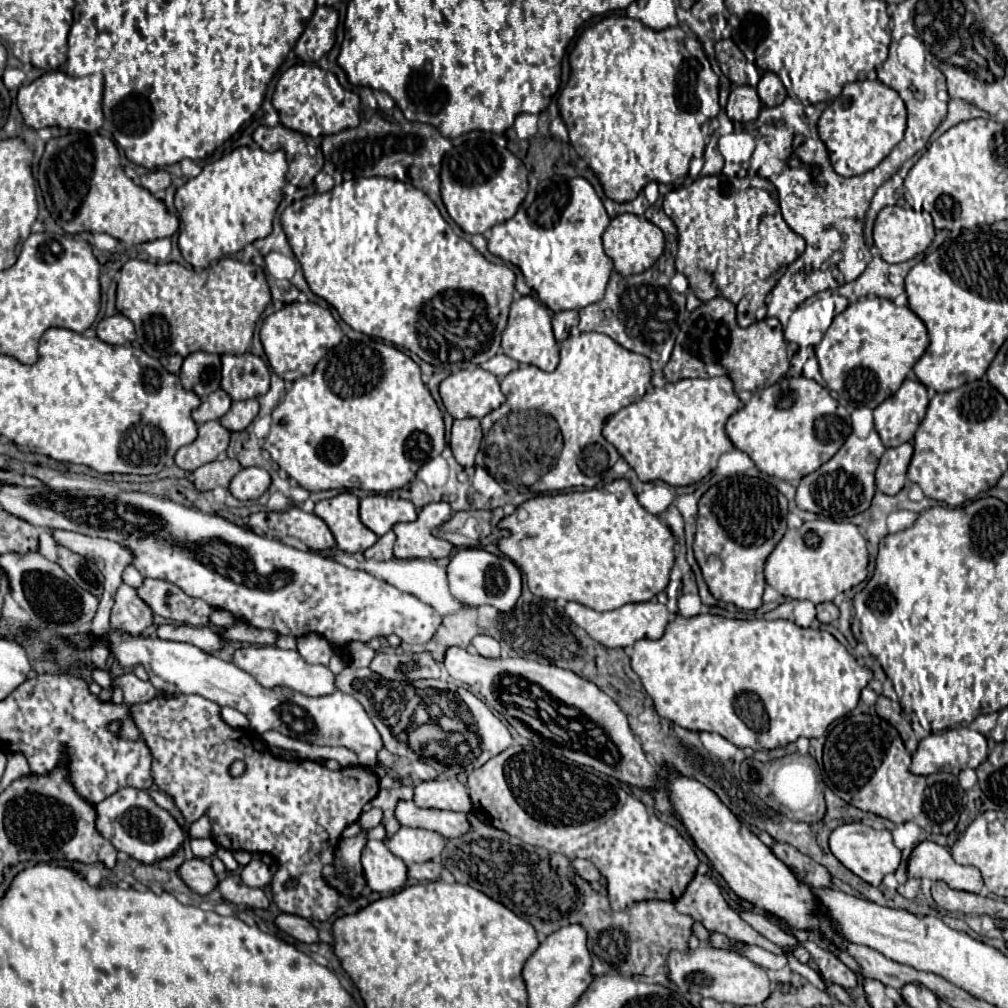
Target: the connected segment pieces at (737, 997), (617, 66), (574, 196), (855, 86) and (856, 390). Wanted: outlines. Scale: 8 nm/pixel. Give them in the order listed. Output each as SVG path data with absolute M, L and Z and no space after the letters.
M700 943L698 949L688 949L684 953L670 951L668 955L668 977L678 987L680 993L698 993L702 997L712 997L716 1001L726 1001L736 1007L740 1005L758 1005L770 995L770 979L768 975L734 951L716 949L708 943Z
M606 17L602 21L598 21L596 25L590 25L588 29L584 29L584 33L580 35L574 51L570 53L570 79L568 85L562 89L560 97L558 97L558 109L560 109L560 117L564 119L568 133L570 133L570 143L576 149L578 157L586 161L586 165L596 173L596 177L600 179L606 197L610 197L612 201L618 203L626 203L632 201L650 181L658 181L658 183L674 183L678 177L686 177L688 175L688 167L692 159L700 159L704 155L704 147L706 147L706 137L710 135L710 121L718 115L720 111L719 105L719 79L718 75L712 71L700 43L696 41L688 41L688 37L684 35L682 27L670 27L664 31L654 31L646 25L642 25L636 19L630 17Z
M552 177L540 181L534 193L528 193L518 213L500 225L494 225L488 237L488 249L492 255L518 265L526 277L526 283L538 293L540 301L546 303L552 311L582 309L586 305L598 303L604 295L612 273L612 259L602 249L602 233L608 227L610 217L596 195L594 187L584 177Z
M878 79L854 81L822 113L818 131L830 151L834 171L842 177L860 175L874 169L902 141L906 131L906 105L894 89Z
M866 295L834 317L830 329L816 347L816 359L828 389L838 393L840 403L876 409L898 391L906 373L922 357L926 347L926 325L908 303L894 305L890 299Z

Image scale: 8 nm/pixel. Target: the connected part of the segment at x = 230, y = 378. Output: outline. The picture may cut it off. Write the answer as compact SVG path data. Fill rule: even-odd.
M222 355L222 389L234 401L260 397L268 387L270 369L258 355Z

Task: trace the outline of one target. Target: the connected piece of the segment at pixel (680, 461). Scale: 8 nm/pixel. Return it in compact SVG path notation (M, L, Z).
M728 377L680 379L660 389L650 389L636 403L620 409L604 425L604 439L612 443L640 481L664 481L668 485L692 485L704 479L722 453L734 449L724 425L744 403L734 393Z

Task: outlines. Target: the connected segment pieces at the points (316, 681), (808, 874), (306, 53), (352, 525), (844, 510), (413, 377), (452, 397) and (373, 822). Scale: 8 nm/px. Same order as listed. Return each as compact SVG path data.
M250 645L250 647L242 647L234 651L234 663L246 671L248 675L252 675L262 687L288 687L292 691L298 691L302 695L310 695L310 697L320 697L320 695L330 695L336 691L334 685L334 673L324 667L324 665L310 665L306 663L298 651L286 651L274 645Z
M776 843L772 847L772 853L790 867L790 871L796 875L798 881L812 885L812 887L830 887L832 885L832 875L826 871L826 867L822 867L808 855L800 853L796 847L792 847L788 843Z
M316 7L304 33L300 35L294 51L304 63L316 63L334 45L334 29L338 25L338 13L332 7Z
M344 491L336 497L318 501L314 507L314 513L324 519L334 533L336 545L346 553L364 553L378 541L376 533L360 521L358 503L360 499L356 495Z
M870 431L870 435L864 439L860 439L852 433L828 463L824 463L814 473L800 479L800 485L796 491L798 507L804 511L812 511L818 517L834 519L834 521L854 517L854 515L866 511L870 507L874 491L876 491L874 471L876 471L878 461L884 451L886 451L886 447L882 445L876 431Z
M344 339L326 353L314 373L294 381L292 389L272 411L272 429L264 441L264 449L270 453L272 461L306 491L366 489L388 493L402 489L414 479L418 469L438 457L444 447L442 411L422 383L420 367L396 347L376 339Z
M482 367L462 369L448 375L440 383L440 397L446 411L454 419L482 419L506 401L504 393L500 391L498 379Z
M370 809L370 811L366 811L366 813L360 815L360 825L362 825L364 829L376 827L376 825L380 825L380 823L382 823L382 811L378 811L378 809Z

